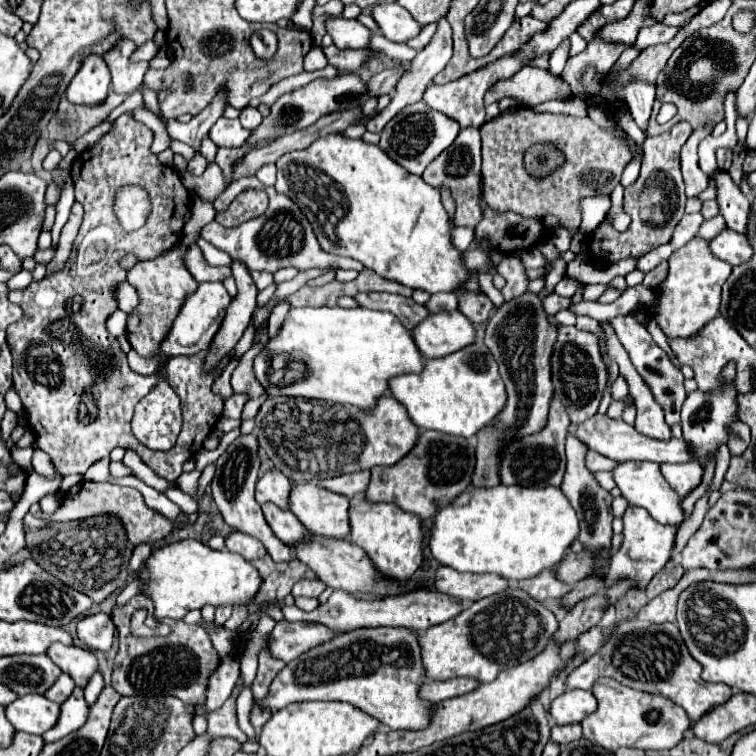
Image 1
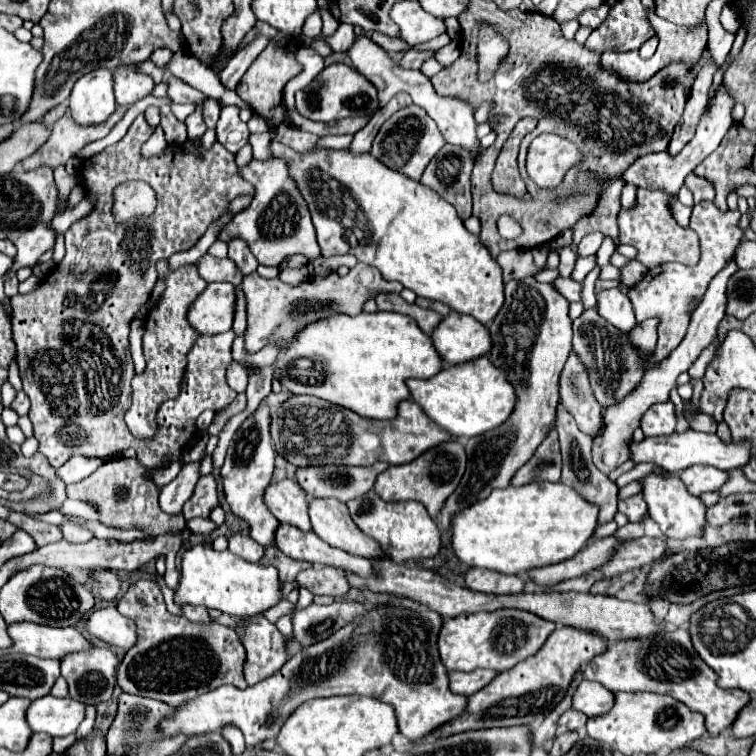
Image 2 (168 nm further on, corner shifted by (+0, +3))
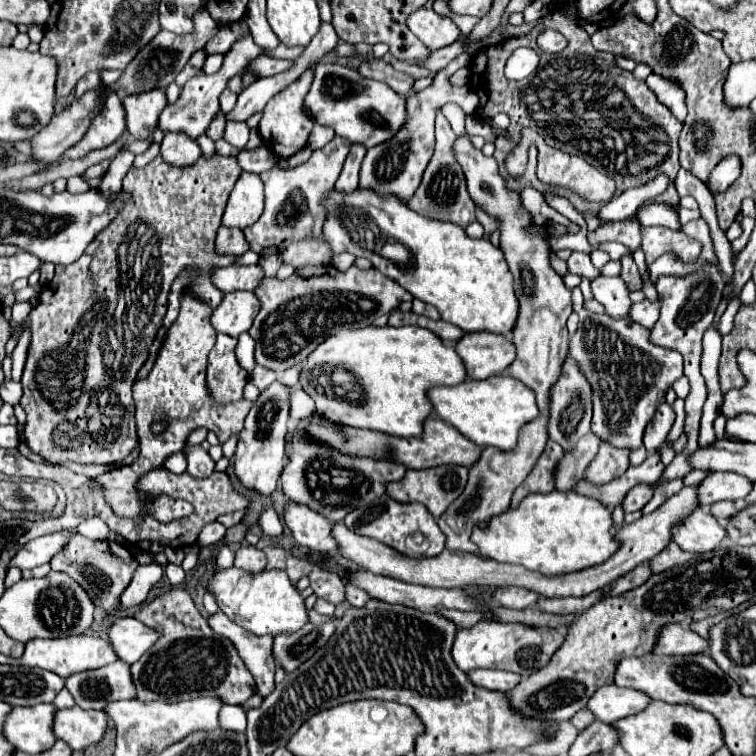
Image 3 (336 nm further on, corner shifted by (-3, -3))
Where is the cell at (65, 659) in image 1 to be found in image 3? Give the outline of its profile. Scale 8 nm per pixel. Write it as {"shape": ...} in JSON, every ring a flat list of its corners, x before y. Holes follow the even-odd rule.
{"shape":[[121,659,67,677,67,689,81,709,105,709,113,701,135,697,129,665]]}

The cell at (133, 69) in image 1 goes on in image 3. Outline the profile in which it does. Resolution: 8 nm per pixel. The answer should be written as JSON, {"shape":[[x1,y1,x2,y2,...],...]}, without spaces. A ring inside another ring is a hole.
{"shape":[[153,89,143,91,137,95,125,95,121,99,125,115,127,115,127,129,135,139,147,139,153,127,157,125,159,113,167,105,165,91]]}

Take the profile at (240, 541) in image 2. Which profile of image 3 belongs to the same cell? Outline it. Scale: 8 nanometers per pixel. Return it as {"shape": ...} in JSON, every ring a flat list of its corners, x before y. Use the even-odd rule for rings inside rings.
{"shape":[[241,545,235,553,235,565,249,573,259,573,265,569,267,559,265,553,253,545]]}

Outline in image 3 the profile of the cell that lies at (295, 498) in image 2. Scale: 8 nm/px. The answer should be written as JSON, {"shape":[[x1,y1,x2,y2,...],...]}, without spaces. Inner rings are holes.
{"shape":[[291,501,285,505,283,521,299,545,311,551,337,551,337,543,331,537,331,521,317,515,317,511]]}

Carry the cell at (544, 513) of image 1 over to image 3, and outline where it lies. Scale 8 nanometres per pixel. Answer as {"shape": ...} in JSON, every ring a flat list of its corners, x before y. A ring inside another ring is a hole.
{"shape":[[575,491,531,493,517,507,489,519,485,527,473,529,471,541,479,547,483,559,521,565,543,575,561,575,593,567,609,559,619,547,613,539,615,529,611,509,593,497,577,495]]}

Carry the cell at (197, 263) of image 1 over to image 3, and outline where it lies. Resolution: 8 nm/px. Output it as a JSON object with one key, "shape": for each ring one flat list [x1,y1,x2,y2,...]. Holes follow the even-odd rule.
{"shape":[[229,265,229,267,221,267,215,269,211,275,211,283,221,289,223,293,229,291,253,291,263,279,263,271,259,265]]}

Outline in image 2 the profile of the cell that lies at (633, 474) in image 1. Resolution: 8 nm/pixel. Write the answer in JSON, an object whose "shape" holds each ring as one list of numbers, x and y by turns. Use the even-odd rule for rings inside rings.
{"shape":[[650,473,642,481,644,481,642,493,648,503,648,513,660,525,662,533,668,539,684,541,688,537,702,537,702,529,706,525,706,505,702,503,700,497,694,497,688,493,686,485,682,483,682,479,678,475,670,473,670,477,664,479,664,477]]}

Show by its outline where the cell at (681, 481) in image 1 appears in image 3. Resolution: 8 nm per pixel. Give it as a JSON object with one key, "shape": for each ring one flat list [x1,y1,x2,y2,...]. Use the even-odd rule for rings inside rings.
{"shape":[[709,473,697,487,697,499,701,505,717,501,743,499,751,491,751,481,737,473]]}

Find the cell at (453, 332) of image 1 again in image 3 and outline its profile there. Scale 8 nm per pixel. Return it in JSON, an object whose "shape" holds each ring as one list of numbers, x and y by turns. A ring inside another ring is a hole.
{"shape":[[489,331,463,333,463,337,455,345,455,351,461,355,463,365,467,369,467,377,471,377,471,379,487,379,489,375,499,375,515,359,515,347,513,347,511,339,505,335,489,335]]}

